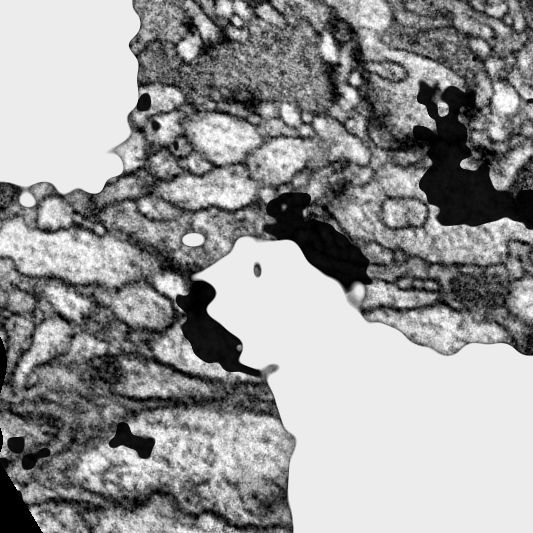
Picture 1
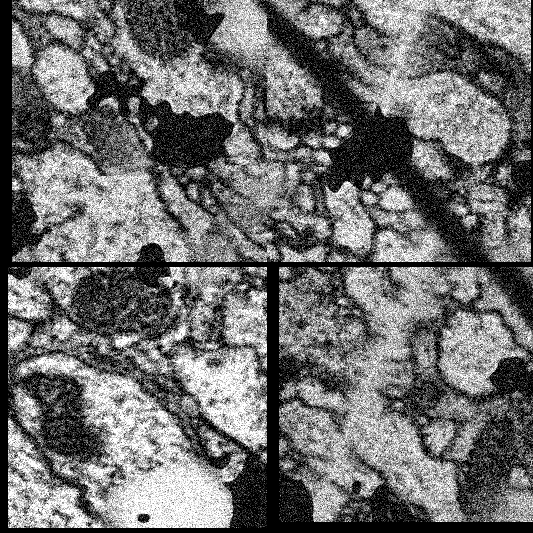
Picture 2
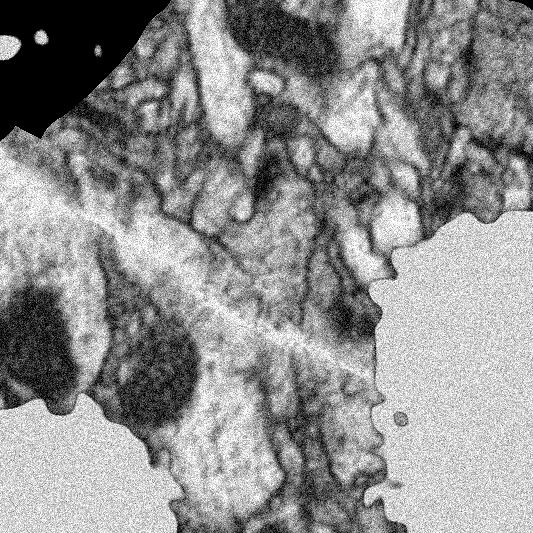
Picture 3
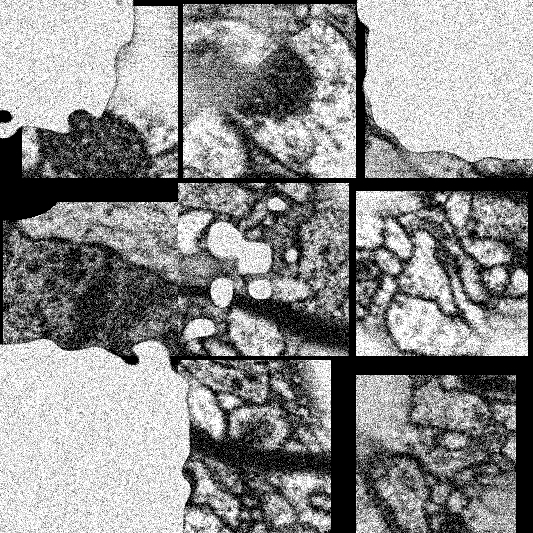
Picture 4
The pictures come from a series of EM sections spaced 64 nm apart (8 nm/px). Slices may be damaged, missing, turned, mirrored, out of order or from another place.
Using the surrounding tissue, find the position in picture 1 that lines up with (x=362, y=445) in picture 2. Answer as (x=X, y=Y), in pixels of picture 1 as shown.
(x=83, y=276)

